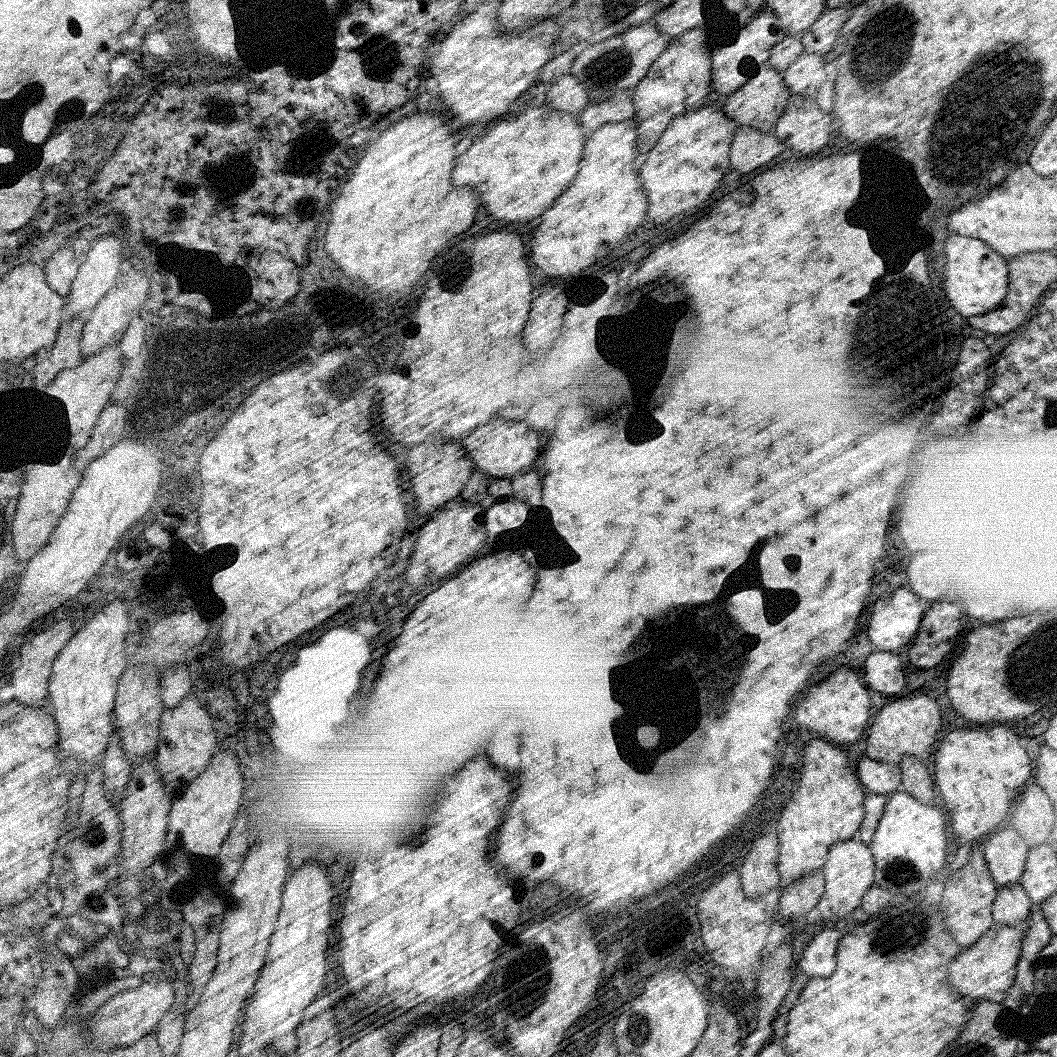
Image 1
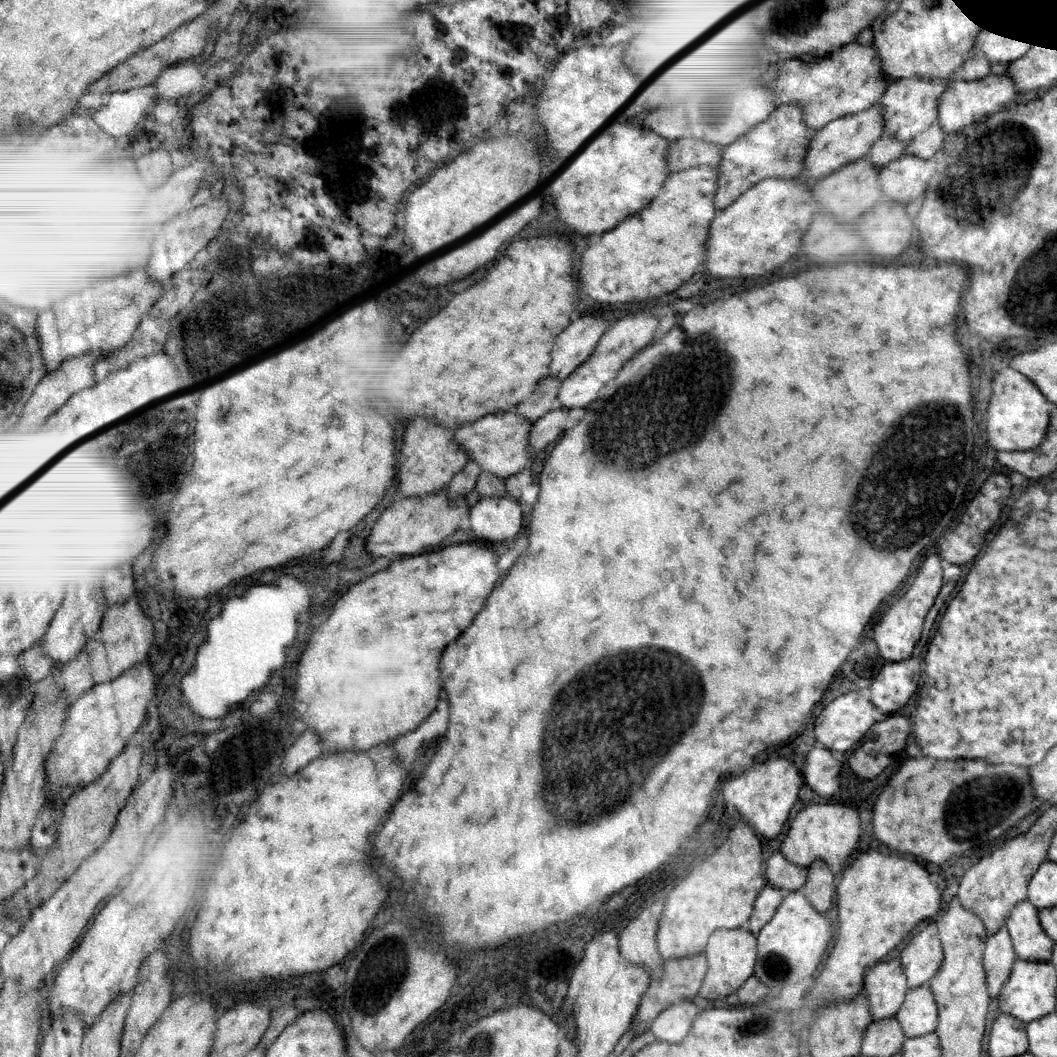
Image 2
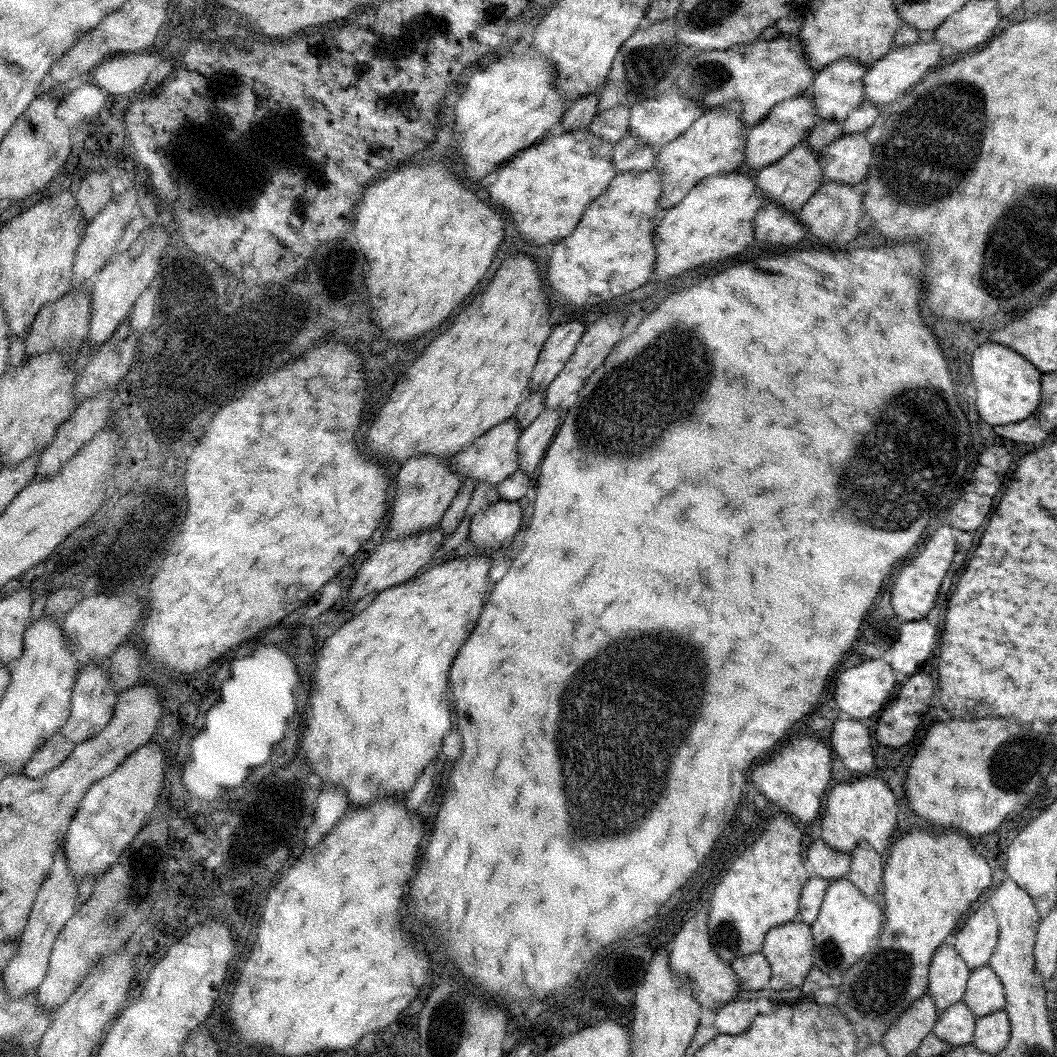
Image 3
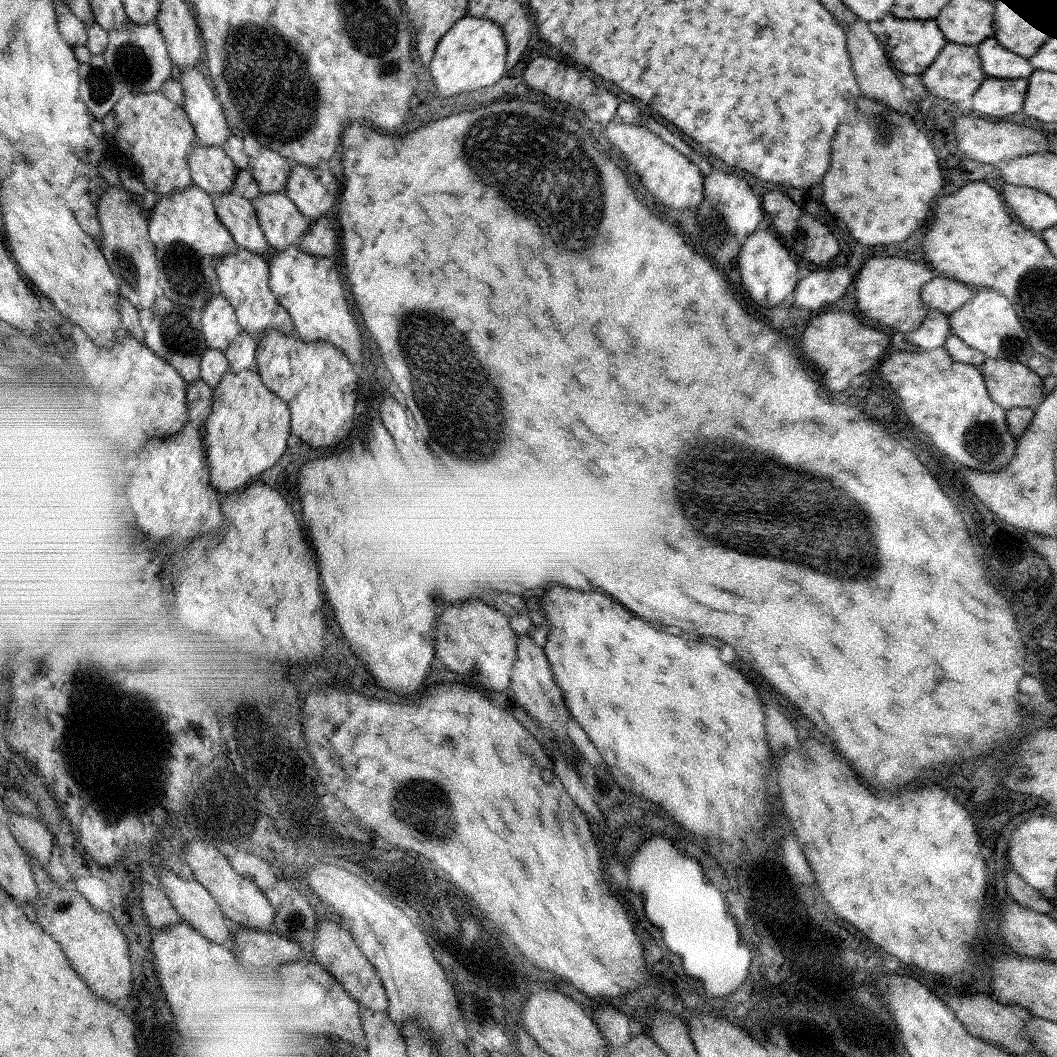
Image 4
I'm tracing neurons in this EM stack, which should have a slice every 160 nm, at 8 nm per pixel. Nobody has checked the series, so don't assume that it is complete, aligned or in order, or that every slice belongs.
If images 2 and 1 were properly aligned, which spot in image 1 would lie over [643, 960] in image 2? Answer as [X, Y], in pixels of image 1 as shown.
[765, 910]

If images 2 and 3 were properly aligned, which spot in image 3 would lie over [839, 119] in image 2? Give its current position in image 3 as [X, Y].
[790, 93]

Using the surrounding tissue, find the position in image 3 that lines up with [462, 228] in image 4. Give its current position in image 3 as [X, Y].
[809, 405]

